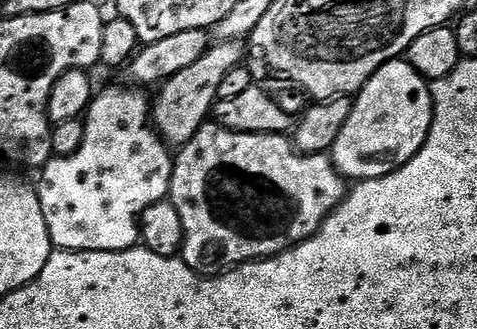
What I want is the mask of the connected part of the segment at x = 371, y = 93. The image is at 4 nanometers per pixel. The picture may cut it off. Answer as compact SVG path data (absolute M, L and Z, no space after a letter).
M404 58L392 59L362 85L353 99L347 125L335 137L331 158L346 180L378 179L383 174L381 151L390 147L402 160L410 159L429 136L433 120L427 80Z

